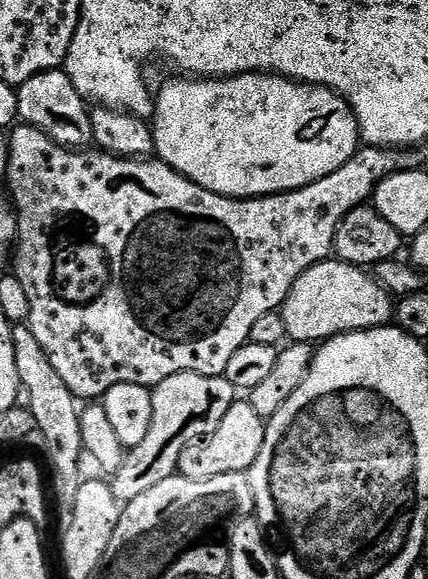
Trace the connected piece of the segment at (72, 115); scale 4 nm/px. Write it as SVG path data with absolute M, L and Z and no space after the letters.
M63 68L35 73L16 89L18 117L25 125L33 125L63 149L84 151L93 144L92 115L86 98L77 91Z

